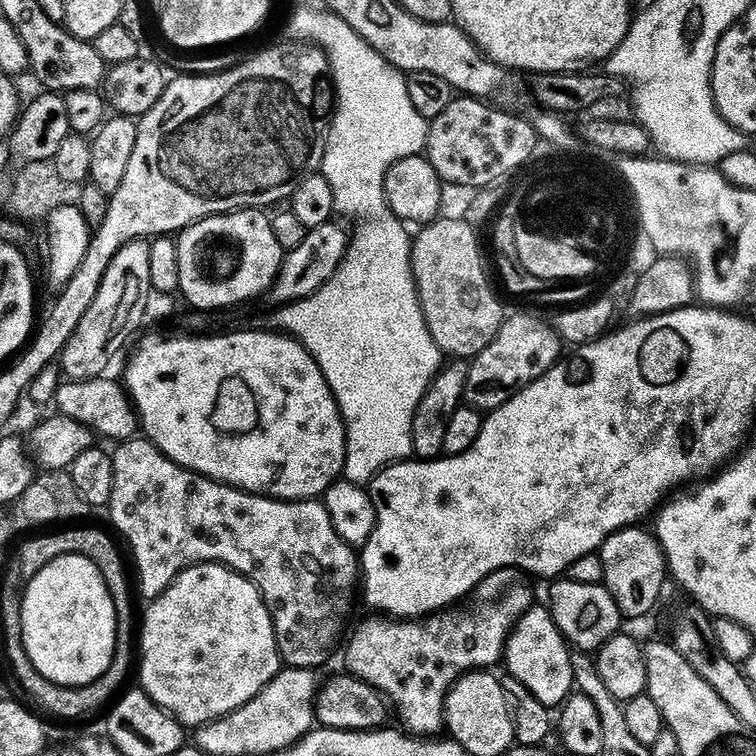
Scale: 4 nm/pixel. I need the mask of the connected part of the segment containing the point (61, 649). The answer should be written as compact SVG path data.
M65 554L52 560L27 581L22 592L18 619L24 648L37 673L49 680L49 685L61 688L87 688L110 670L116 653L116 607L110 590L94 562L79 554Z

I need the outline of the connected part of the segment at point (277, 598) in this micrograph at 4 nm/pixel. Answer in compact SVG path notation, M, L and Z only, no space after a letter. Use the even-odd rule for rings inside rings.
M147 438L117 443L112 452L112 461L114 462L114 494L110 498L106 512L107 515L112 515L113 526L124 535L123 543L125 545L128 543L132 547L132 556L136 559L136 572L140 575L139 595L141 592L148 602L157 600L176 581L176 577L181 576L188 568L195 568L198 564L223 564L224 567L254 582L254 586L258 586L272 615L281 661L290 668L320 670L320 667L331 658L332 651L335 650L336 643L339 642L340 635L343 634L344 627L352 616L352 607L355 606L356 600L358 604L358 589L362 584L362 569L357 549L349 546L340 537L338 530L334 530L334 522L324 509L323 503L316 500L269 500L266 496L255 496L253 492L243 492L228 484L220 484L217 480L211 480L178 466L173 460L166 458L166 454L162 454L162 450L158 450L158 446L154 446Z

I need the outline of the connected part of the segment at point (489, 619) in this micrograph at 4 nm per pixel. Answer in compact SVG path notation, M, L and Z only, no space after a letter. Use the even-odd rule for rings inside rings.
M503 568L501 572L487 576L476 587L470 597L471 602L468 602L473 604L465 603L418 620L372 618L376 620L366 621L348 644L348 653L344 656L348 663L347 671L362 683L383 692L395 715L396 712L400 715L399 723L411 735L417 738L439 737L446 728L445 697L452 691L452 686L470 672L495 669L495 664L504 660L508 637L523 616L534 607L532 588L523 579L527 580L517 569Z

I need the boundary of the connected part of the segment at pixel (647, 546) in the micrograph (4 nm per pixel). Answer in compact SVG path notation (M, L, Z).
M633 526L615 532L610 538L606 538L598 553L602 558L603 585L610 598L614 598L625 621L640 620L643 616L650 615L664 592L664 583L669 583L670 580L662 546L651 531L643 532L642 529L643 527Z

